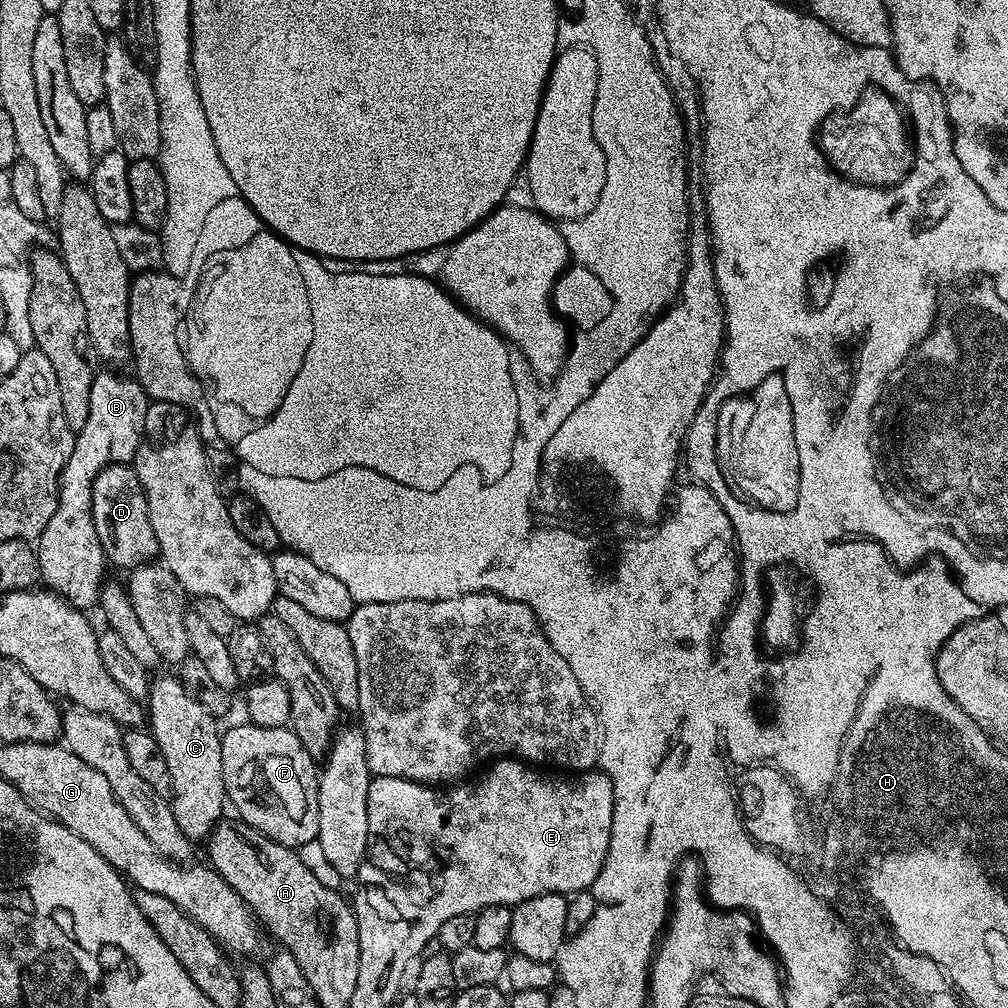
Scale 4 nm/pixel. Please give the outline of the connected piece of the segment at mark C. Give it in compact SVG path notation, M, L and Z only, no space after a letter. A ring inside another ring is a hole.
M175 675L160 676L151 681L146 697L150 731L155 736L166 762L170 766L172 794L170 803L174 819L186 838L204 842L216 831L226 808L224 775L222 774L221 729L216 729L217 717L212 716L187 690Z

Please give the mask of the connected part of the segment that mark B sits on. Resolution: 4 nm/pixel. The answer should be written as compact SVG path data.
M100 370L96 373L90 394L90 418L86 420L86 426L75 433L74 450L60 476L60 505L38 541L43 583L48 583L45 585L73 608L81 610L95 609L99 605L100 590L106 583L106 557L92 513L92 487L96 475L110 464L135 461L136 451L146 439L144 427L150 397L139 380L131 375L119 376L116 372L119 371Z

